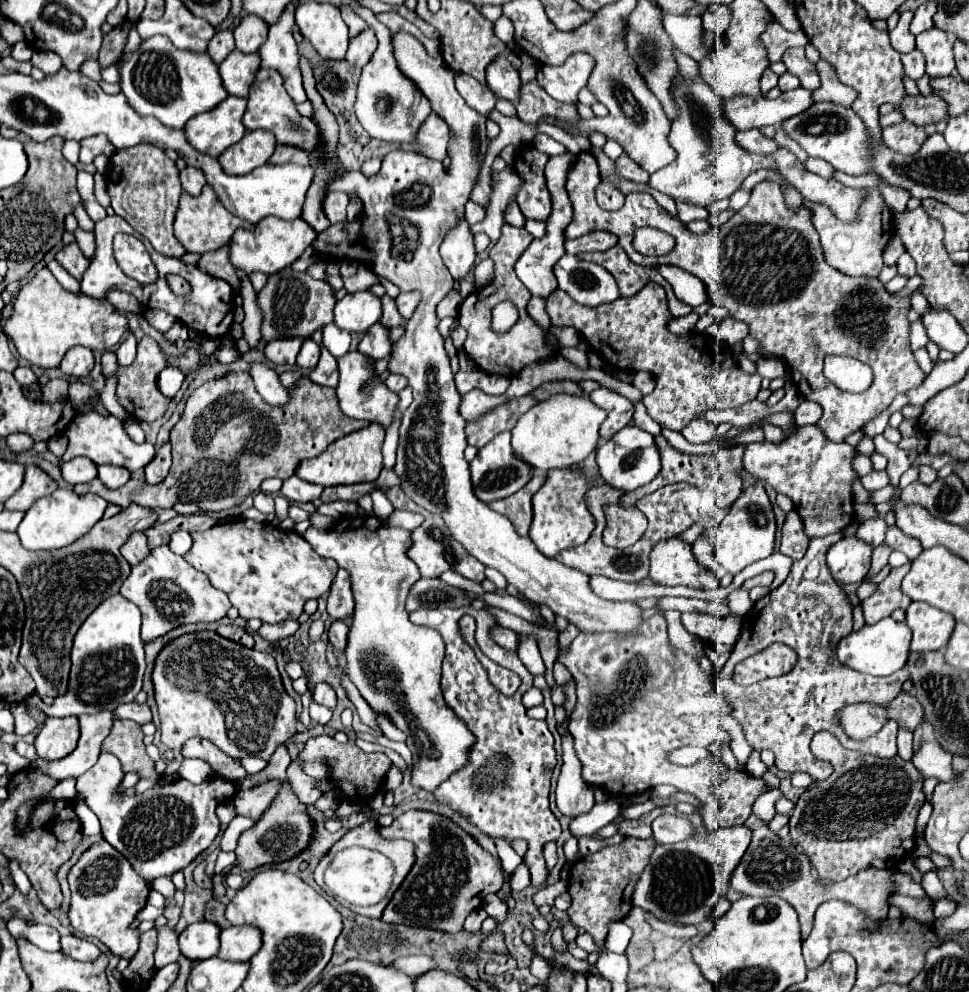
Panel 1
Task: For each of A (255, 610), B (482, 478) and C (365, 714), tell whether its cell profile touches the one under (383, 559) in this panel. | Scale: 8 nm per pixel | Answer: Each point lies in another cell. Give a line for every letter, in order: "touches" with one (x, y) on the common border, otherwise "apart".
A: touches (320, 554)
B: apart
C: touches (359, 692)

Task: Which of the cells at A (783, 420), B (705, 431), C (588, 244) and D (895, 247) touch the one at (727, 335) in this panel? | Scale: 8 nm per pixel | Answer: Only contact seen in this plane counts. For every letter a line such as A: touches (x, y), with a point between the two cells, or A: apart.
A: apart
B: apart
C: apart
D: apart

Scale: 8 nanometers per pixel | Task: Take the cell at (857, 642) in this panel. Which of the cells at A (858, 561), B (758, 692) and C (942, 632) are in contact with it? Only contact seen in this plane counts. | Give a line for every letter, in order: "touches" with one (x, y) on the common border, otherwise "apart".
A: apart
B: touches (857, 670)
C: touches (911, 634)

